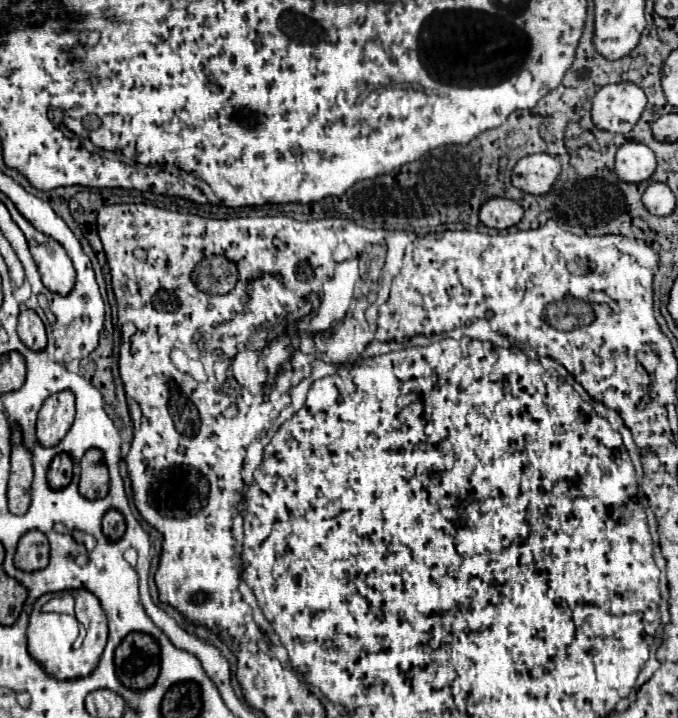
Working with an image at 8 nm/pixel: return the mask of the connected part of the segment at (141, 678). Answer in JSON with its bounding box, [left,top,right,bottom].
[114,632,160,690]

